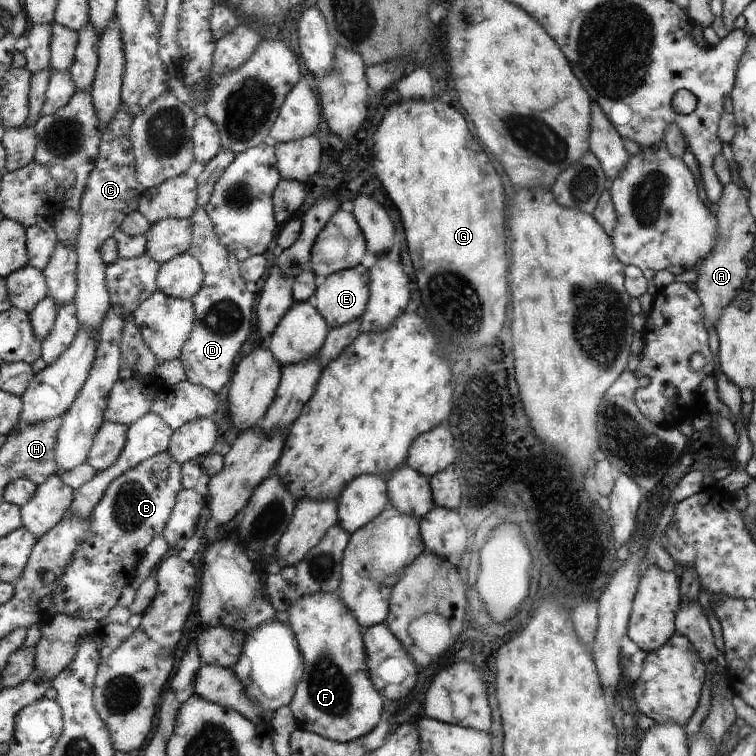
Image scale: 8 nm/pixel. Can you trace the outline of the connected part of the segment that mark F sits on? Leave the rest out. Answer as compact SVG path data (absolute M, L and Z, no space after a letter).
M341 591L302 596L288 608L288 625L298 639L306 670L289 706L298 728L348 743L362 739L381 720L384 698L372 685L363 628L343 602Z

